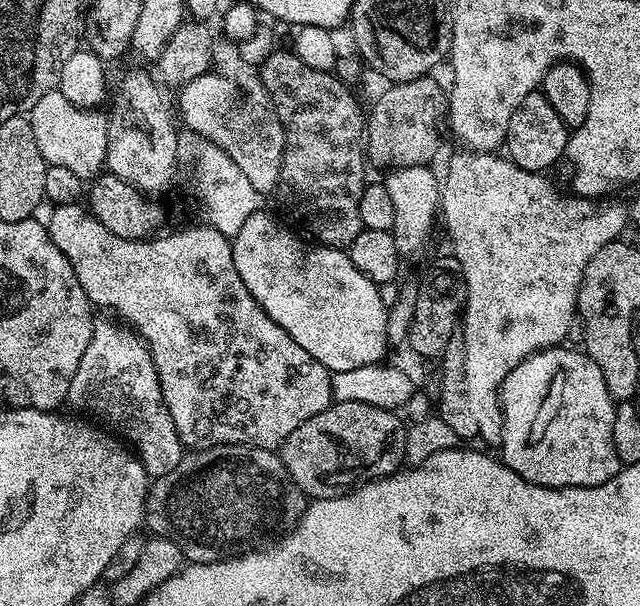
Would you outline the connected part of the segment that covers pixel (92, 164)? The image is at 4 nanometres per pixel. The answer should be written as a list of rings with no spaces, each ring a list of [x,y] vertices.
[[[58,91],[42,95],[32,109],[30,120],[34,139],[38,139],[38,151],[47,165],[66,167],[66,171],[74,171],[85,183],[98,177],[108,160],[108,119],[100,112],[99,108],[75,106]]]

